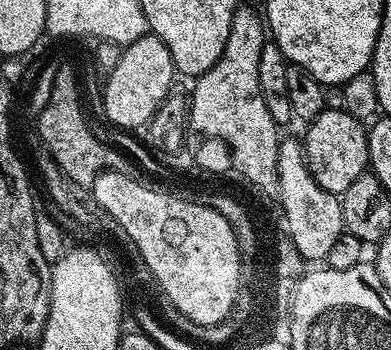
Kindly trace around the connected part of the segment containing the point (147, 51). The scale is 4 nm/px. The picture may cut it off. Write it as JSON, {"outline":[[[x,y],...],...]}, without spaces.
{"outline":[[[146,34],[124,45],[115,70],[103,80],[106,118],[117,128],[144,129],[162,102],[174,91],[173,76],[175,69],[171,50],[167,50],[167,46],[157,36]]]}

